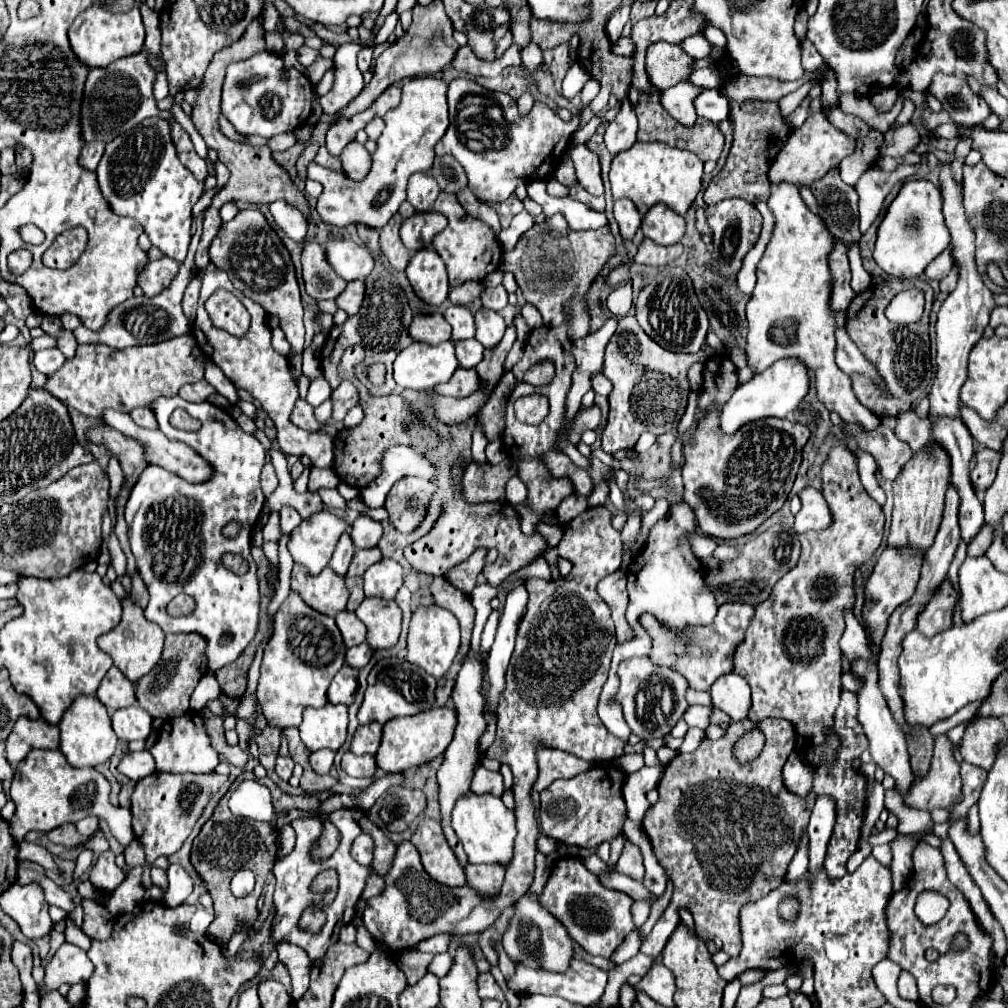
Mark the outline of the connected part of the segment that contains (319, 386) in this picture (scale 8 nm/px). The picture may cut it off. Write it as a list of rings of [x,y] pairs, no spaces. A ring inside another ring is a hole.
[[[318,378],[316,382],[310,382],[310,390],[308,390],[306,402],[316,408],[322,402],[326,402],[330,398],[330,394],[332,394],[332,388],[328,386],[328,382],[324,378]]]

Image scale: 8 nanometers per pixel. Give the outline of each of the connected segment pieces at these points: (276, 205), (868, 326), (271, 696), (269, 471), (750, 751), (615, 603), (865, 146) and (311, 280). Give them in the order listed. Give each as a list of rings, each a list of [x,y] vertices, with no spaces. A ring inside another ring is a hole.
[[[272,202],[270,212],[276,224],[286,232],[286,236],[290,236],[298,244],[304,244],[308,222],[302,218],[300,210],[294,210],[294,206],[286,206],[286,202]]]
[[[890,280],[884,286],[876,286],[876,290],[872,288],[872,290],[856,294],[848,308],[848,324],[846,324],[848,336],[858,346],[858,350],[866,358],[870,358],[870,362],[874,362],[874,366],[878,366],[878,372],[886,380],[888,390],[894,394],[894,400],[886,400],[882,394],[878,394],[878,390],[874,390],[874,386],[870,386],[870,382],[866,382],[866,377],[859,374],[851,376],[852,388],[858,396],[858,400],[862,404],[866,404],[866,408],[870,408],[876,416],[880,416],[882,412],[896,416],[900,410],[912,408],[914,402],[918,402],[918,398],[922,398],[926,394],[926,390],[930,388],[930,384],[934,380],[932,364],[930,364],[928,312],[924,312],[924,318],[920,322],[910,324],[910,326],[894,324],[884,316],[884,308],[892,300],[892,296],[896,296],[898,292],[908,290],[908,288],[920,288],[926,294],[930,294],[930,286],[924,280],[906,280],[906,282]]]
[[[290,590],[274,616],[274,636],[264,650],[256,688],[268,724],[276,728],[294,728],[302,722],[302,710],[306,706],[324,706],[328,702],[326,690],[344,664],[344,652],[346,648],[334,618],[312,610],[298,592]],[[300,622],[308,622],[312,630],[298,630],[302,628]]]
[[[266,462],[264,470],[262,470],[262,492],[264,492],[264,496],[270,496],[276,488],[278,488],[276,472],[274,472],[272,464],[270,464],[270,462]]]
[[[759,729],[748,731],[734,746],[734,758],[742,764],[753,760],[753,757],[757,757],[762,751],[764,741],[765,736],[759,733]]]
[[[618,570],[610,576],[606,576],[598,584],[598,594],[604,598],[604,602],[608,602],[610,610],[612,610],[612,620],[616,624],[618,640],[626,640],[630,636],[630,626],[624,620],[624,612],[626,612],[626,604],[628,604],[626,574],[622,570]]]
[[[870,130],[866,138],[858,140],[860,146],[838,164],[840,176],[846,184],[854,186],[858,182],[858,178],[866,172],[866,168],[878,158],[878,148],[882,146],[882,136],[884,134],[878,130]]]
[[[304,244],[302,252],[302,268],[304,268],[304,284],[312,298],[338,298],[342,288],[346,288],[346,280],[342,280],[326,260],[326,252],[320,244]]]

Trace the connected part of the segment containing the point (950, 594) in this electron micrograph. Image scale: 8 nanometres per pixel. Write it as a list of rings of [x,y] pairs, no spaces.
[[[946,578],[934,590],[934,596],[922,606],[916,618],[916,630],[926,638],[948,630],[952,626],[952,614],[954,614],[956,600],[958,600],[958,592],[952,586],[952,582]]]

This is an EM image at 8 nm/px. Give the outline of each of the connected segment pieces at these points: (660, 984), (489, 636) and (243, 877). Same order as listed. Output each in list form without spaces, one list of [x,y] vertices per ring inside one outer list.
[[[658,962],[642,980],[642,984],[636,986],[636,990],[644,990],[650,998],[664,1006],[674,1006],[672,994],[674,994],[674,976],[672,972]]]
[[[494,610],[484,626],[484,632],[482,632],[482,640],[480,640],[480,652],[488,652],[492,648],[492,642],[494,642],[494,634],[496,634],[496,626],[498,626],[498,612]]]
[[[240,870],[234,874],[232,882],[230,882],[230,890],[236,898],[248,896],[254,890],[254,872],[250,870]]]

